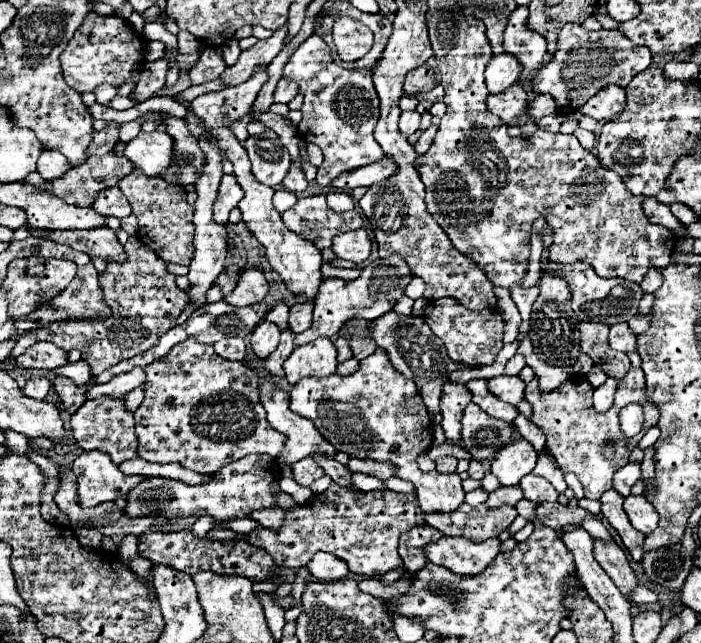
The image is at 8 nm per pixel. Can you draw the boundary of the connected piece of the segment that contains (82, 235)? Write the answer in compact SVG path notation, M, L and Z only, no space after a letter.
M96 227L88 231L52 231L52 241L68 245L76 251L82 251L90 257L102 257L102 259L116 259L118 263L124 263L124 249L118 243L116 235L108 227Z

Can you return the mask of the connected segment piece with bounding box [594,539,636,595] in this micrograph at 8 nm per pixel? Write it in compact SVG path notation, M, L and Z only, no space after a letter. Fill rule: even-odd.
M594 539L594 559L610 575L622 595L628 595L632 589L636 589L636 575L630 569L626 553L614 541Z

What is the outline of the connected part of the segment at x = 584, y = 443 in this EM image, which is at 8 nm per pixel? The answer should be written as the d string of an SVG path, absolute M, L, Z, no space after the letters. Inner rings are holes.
M632 367L628 371L628 375L622 381L618 381L614 405L606 413L594 411L592 387L582 377L568 379L566 383L562 383L556 391L548 393L548 395L540 393L538 383L532 381L526 385L524 399L532 405L530 421L536 423L546 433L548 453L556 459L562 473L574 473L580 479L584 493L590 499L600 499L600 495L604 491L612 489L614 473L628 463L632 447L638 445L638 441L650 427L658 425L658 417L660 417L660 411L656 411L656 407L652 407L652 403L648 403L648 399L644 399L644 373L636 367ZM628 403L640 403L644 407L644 417L646 417L642 431L634 437L624 437L624 433L620 431L620 421L618 421L620 409Z

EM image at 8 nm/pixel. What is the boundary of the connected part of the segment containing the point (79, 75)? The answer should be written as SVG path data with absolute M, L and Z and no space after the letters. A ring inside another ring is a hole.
M88 13L84 23L76 29L76 35L70 39L68 47L60 55L60 67L66 83L78 93L94 91L100 83L122 85L128 83L132 73L142 65L146 53L146 39L138 37L134 27L116 15L100 17Z

